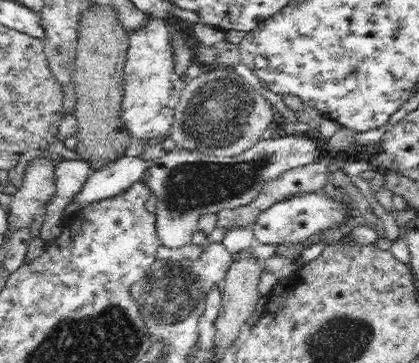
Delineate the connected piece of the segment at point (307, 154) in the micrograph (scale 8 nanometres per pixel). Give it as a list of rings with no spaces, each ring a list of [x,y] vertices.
[[[278,132],[275,137],[259,140],[251,149],[242,153],[241,157],[234,160],[219,158],[213,154],[199,153],[195,150],[171,150],[164,156],[156,159],[149,167],[150,178],[147,181],[151,191],[157,197],[156,228],[163,245],[176,249],[189,243],[191,233],[197,227],[197,217],[201,213],[216,212],[221,209],[235,208],[248,205],[263,191],[268,181],[276,180],[286,171],[294,167],[304,166],[319,161],[323,151],[317,141],[304,134],[287,134]]]

